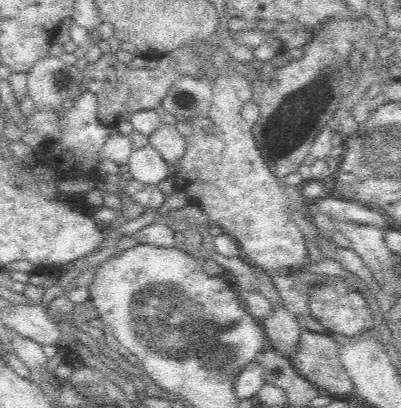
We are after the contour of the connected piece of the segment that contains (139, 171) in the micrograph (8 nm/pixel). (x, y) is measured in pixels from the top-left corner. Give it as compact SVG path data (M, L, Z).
M150 144L136 148L127 162L130 176L144 184L158 185L168 174L168 162Z

